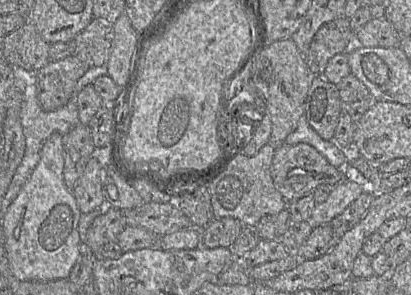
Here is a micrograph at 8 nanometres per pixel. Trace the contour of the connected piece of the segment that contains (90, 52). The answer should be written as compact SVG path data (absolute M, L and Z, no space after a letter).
M93 18L72 41L73 55L89 68L107 65L113 37L113 23L103 18Z

